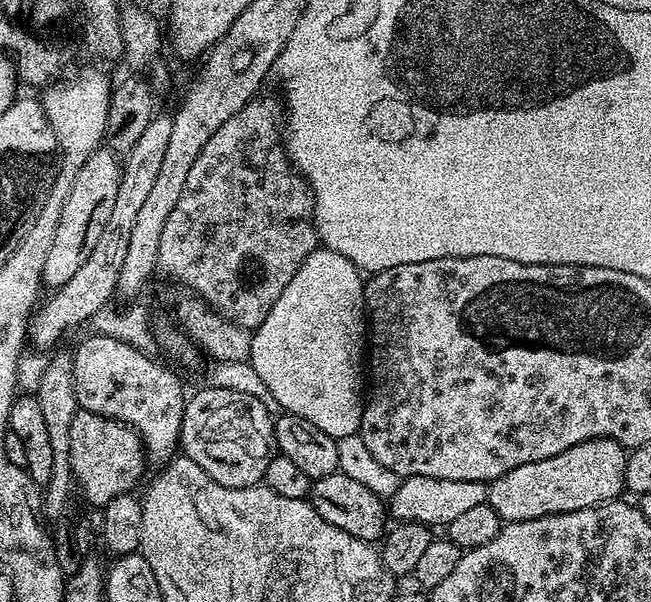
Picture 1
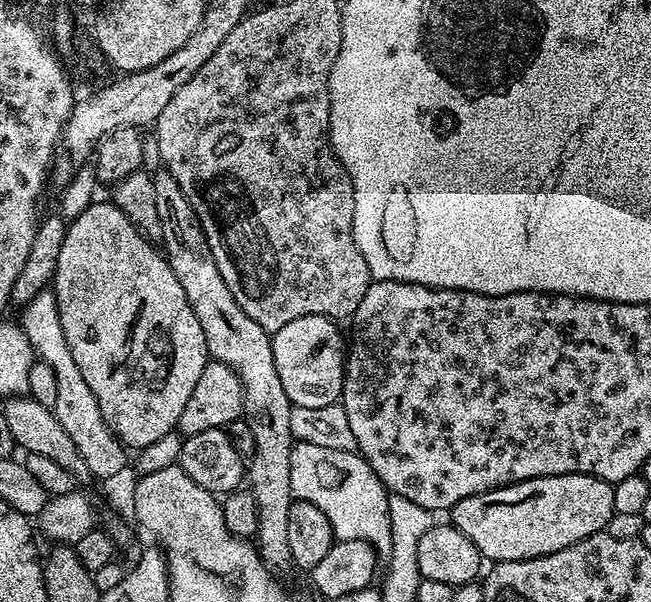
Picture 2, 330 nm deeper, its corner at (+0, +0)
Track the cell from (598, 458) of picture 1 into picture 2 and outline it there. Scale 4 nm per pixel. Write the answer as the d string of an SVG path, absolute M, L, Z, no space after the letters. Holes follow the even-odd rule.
M562 474L561 476L543 476L533 480L523 480L505 488L495 488L486 494L474 494L470 498L462 498L462 502L458 502L451 508L450 520L451 523L456 525L458 530L462 530L462 534L466 534L466 538L470 538L470 542L474 542L474 546L478 546L481 557L485 561L529 560L530 558L538 558L546 554L554 554L558 550L568 548L571 544L577 544L580 540L603 533L607 529L604 527L611 520L614 520L614 487L611 484L607 484L604 480L600 480L597 476L587 476L586 474Z

